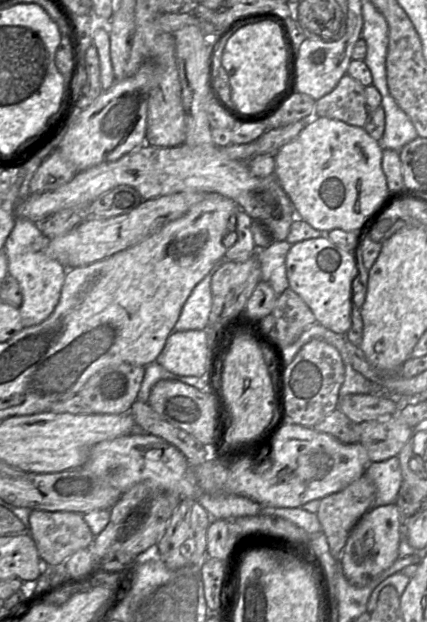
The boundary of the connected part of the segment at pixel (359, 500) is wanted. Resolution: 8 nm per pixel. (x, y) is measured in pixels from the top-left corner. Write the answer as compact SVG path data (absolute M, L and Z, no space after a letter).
M365 475L345 489L320 500L317 512L330 554L340 562L350 532L358 521L375 506L376 488Z

